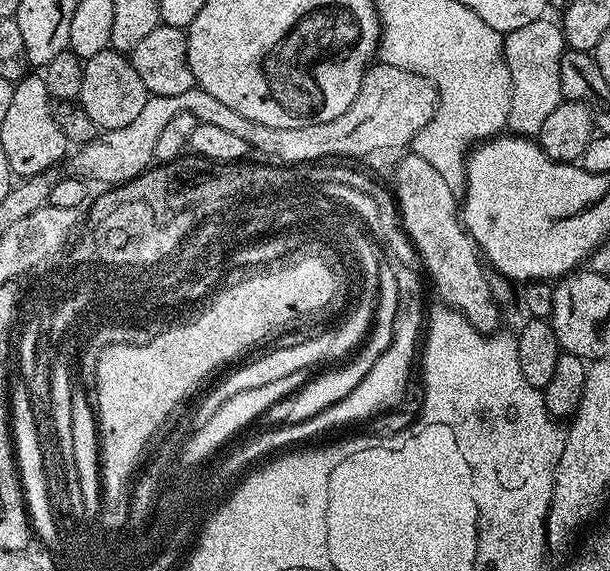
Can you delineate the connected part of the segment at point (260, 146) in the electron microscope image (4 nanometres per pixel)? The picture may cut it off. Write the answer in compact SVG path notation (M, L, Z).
M384 63L370 64L359 87L359 95L355 95L351 107L347 107L339 119L331 119L331 123L311 123L311 127L263 127L263 123L243 119L239 111L234 111L221 100L215 99L215 95L196 87L191 91L183 91L183 95L151 95L147 106L143 107L134 122L127 127L106 130L91 143L80 146L76 150L77 155L70 158L70 172L74 176L89 181L95 179L107 185L121 184L137 177L152 166L156 140L164 125L168 124L172 116L183 113L195 115L198 125L231 131L231 135L243 139L250 150L258 149L265 156L262 158L289 167L300 166L300 161L310 163L365 157L380 149L404 150L419 135L419 131L431 123L438 100L437 89L423 75Z

